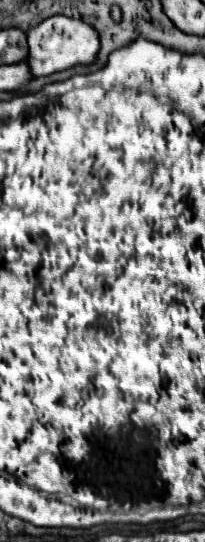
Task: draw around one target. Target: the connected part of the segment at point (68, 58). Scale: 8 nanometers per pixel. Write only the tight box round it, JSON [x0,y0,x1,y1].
[28,16,100,76]

